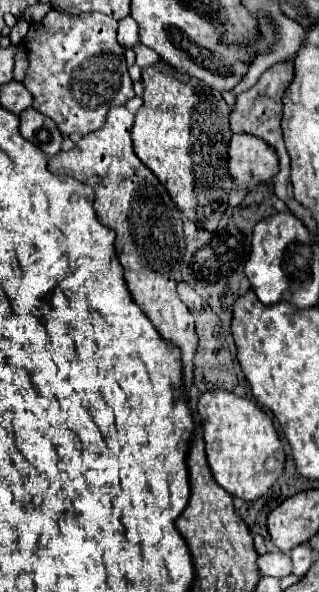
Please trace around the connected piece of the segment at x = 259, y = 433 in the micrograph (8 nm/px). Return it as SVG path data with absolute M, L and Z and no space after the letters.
M224 389L206 391L200 395L198 415L206 443L208 465L216 483L224 487L232 497L240 497L244 501L254 501L266 495L282 475L286 461L272 419L250 399L236 397Z

